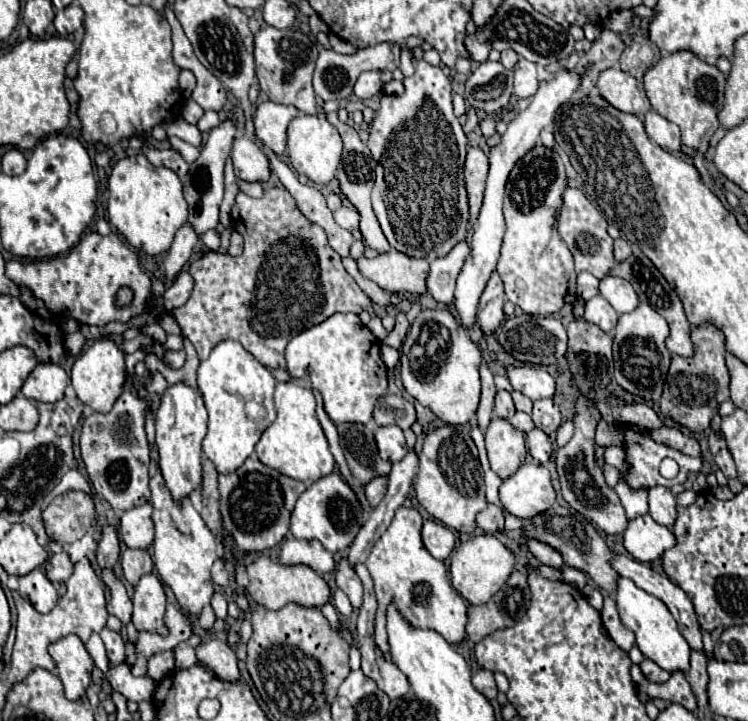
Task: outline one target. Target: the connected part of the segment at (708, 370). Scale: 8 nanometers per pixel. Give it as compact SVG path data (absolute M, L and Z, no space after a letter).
M700 325L692 329L692 343L694 343L694 357L672 357L672 365L666 379L666 389L660 399L660 415L664 419L674 421L676 425L686 427L692 433L702 433L708 429L712 417L718 413L722 401L730 399L728 391L728 369L724 363L724 337L722 331L714 329L712 325Z

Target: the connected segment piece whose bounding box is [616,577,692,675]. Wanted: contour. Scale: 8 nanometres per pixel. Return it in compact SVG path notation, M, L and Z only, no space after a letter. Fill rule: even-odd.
M620 577L620 581L618 581L616 603L618 603L618 611L620 611L622 623L636 633L636 647L642 651L642 655L646 659L654 661L656 665L660 665L662 669L666 669L668 673L682 671L684 675L688 675L692 649L686 643L686 639L680 635L678 623L674 621L674 617L666 609L666 605L658 597L646 593L638 585L634 585L634 581L624 579L624 577Z

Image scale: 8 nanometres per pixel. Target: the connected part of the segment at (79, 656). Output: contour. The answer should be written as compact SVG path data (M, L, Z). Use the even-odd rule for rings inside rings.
M66 635L60 641L50 645L50 655L56 661L58 675L64 683L66 697L76 701L86 695L88 685L92 683L94 661L86 651L84 643L76 635Z

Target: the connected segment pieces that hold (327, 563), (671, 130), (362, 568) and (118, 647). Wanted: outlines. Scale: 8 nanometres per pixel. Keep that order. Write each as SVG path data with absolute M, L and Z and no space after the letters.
M292 535L282 543L278 563L280 565L308 565L316 573L332 573L336 567L332 555L322 547L320 541L296 539Z
M648 111L646 117L644 117L644 125L646 125L646 133L648 137L660 145L662 149L668 149L668 151L680 151L680 129L670 123L668 119L664 119L662 115L654 113L654 111Z
M356 563L356 575L360 577L364 585L364 603L360 607L358 615L358 631L356 641L358 649L362 653L362 671L366 677L370 677L390 699L402 697L408 693L410 683L408 677L394 665L388 663L382 653L378 653L378 647L374 645L374 613L376 613L376 597L372 587L372 577L366 569L366 565Z
M106 627L106 629L102 629L100 637L102 637L104 645L106 645L110 665L116 667L116 665L124 663L124 641L122 641L122 635L120 633L114 633L114 631L110 631Z

